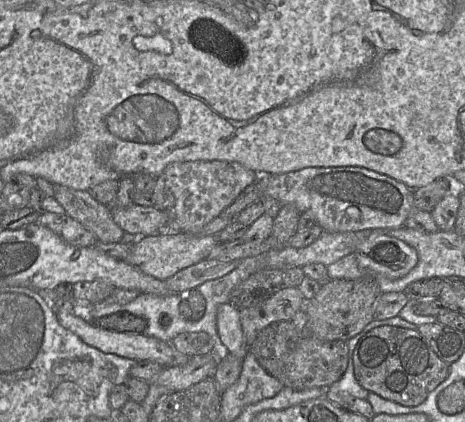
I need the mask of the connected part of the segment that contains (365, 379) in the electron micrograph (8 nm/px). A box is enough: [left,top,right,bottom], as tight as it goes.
[352,326,449,406]

